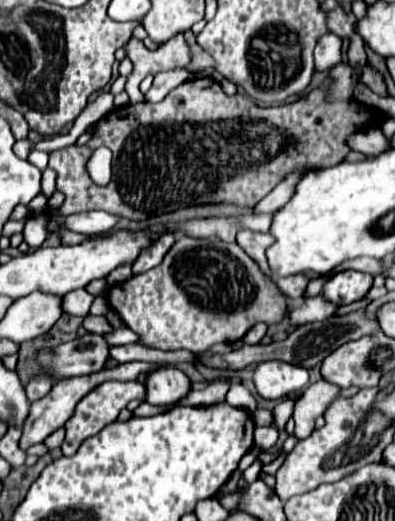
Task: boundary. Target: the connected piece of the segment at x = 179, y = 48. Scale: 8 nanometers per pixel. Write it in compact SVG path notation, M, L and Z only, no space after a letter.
M177 33L177 37L171 37L169 41L161 43L155 51L149 51L141 41L129 39L127 47L127 57L133 61L135 69L129 75L125 84L125 91L129 96L129 103L136 104L144 101L144 96L140 92L140 83L151 73L163 73L163 71L173 71L173 69L187 69L187 65L193 61L191 47L183 33Z

